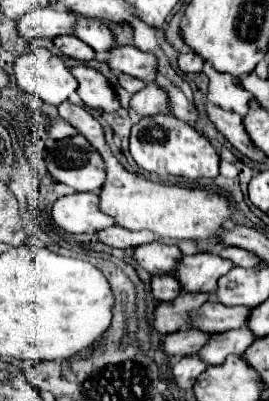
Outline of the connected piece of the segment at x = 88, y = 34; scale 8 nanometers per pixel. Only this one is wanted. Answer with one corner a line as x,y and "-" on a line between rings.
78,16
74,36
78,36
82,42
86,42
96,52
106,52
114,44
114,36
112,36
110,28
106,24
102,24
100,20
96,20
96,18

